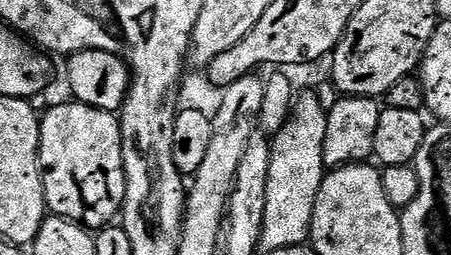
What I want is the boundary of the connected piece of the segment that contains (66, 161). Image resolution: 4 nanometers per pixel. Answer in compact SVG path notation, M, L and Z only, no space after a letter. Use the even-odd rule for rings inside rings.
M78 101L59 103L42 112L39 121L39 167L43 171L43 192L47 210L60 219L71 219L88 229L102 229L120 214L125 201L126 173L123 168L123 129L112 112Z

